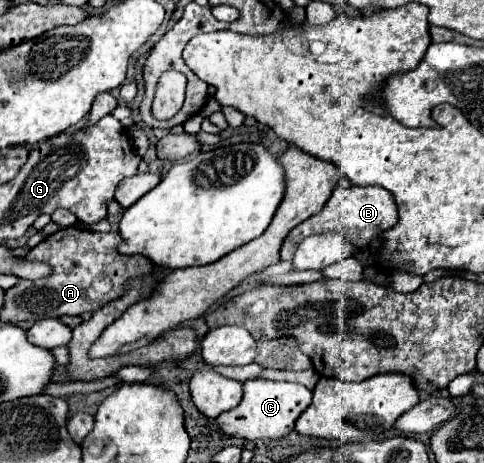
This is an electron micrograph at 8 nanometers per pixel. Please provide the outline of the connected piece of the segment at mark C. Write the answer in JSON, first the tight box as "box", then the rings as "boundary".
{"box":[216,380,312,440],"boundary":[[[246,380],[242,402],[234,410],[220,414],[216,418],[216,424],[228,436],[244,440],[258,440],[258,438],[276,440],[288,436],[294,430],[294,422],[310,402],[312,402],[312,392],[302,384],[274,382],[274,380]]]}

